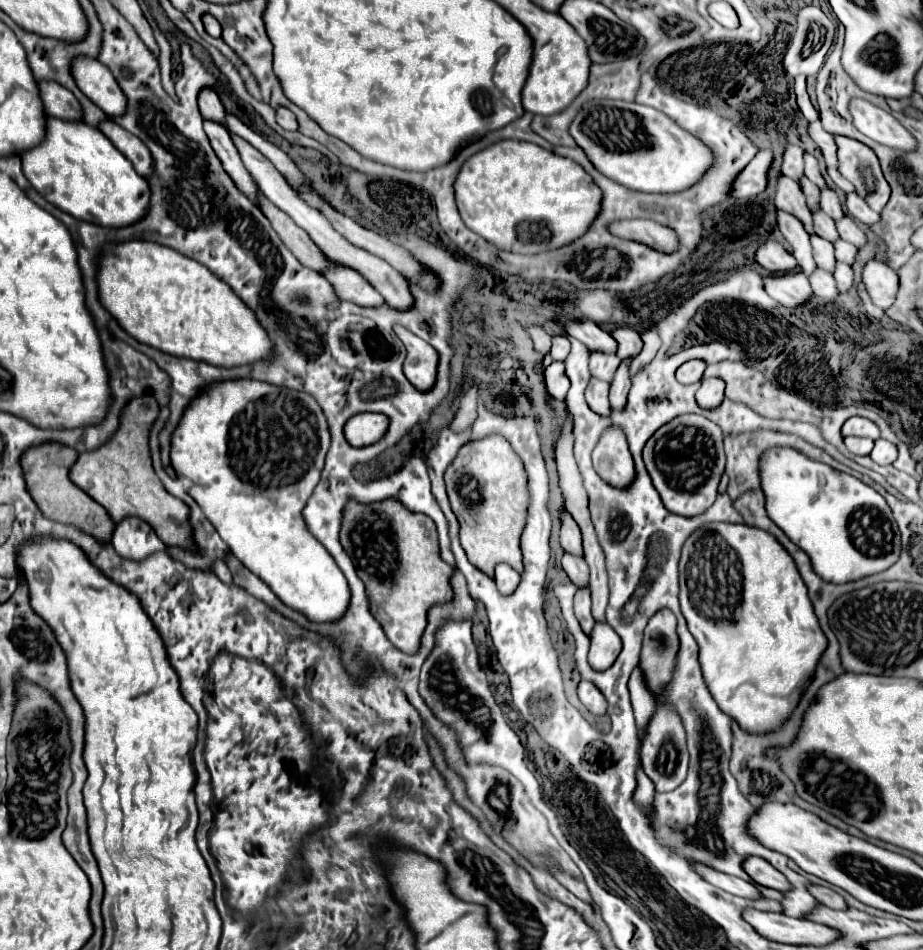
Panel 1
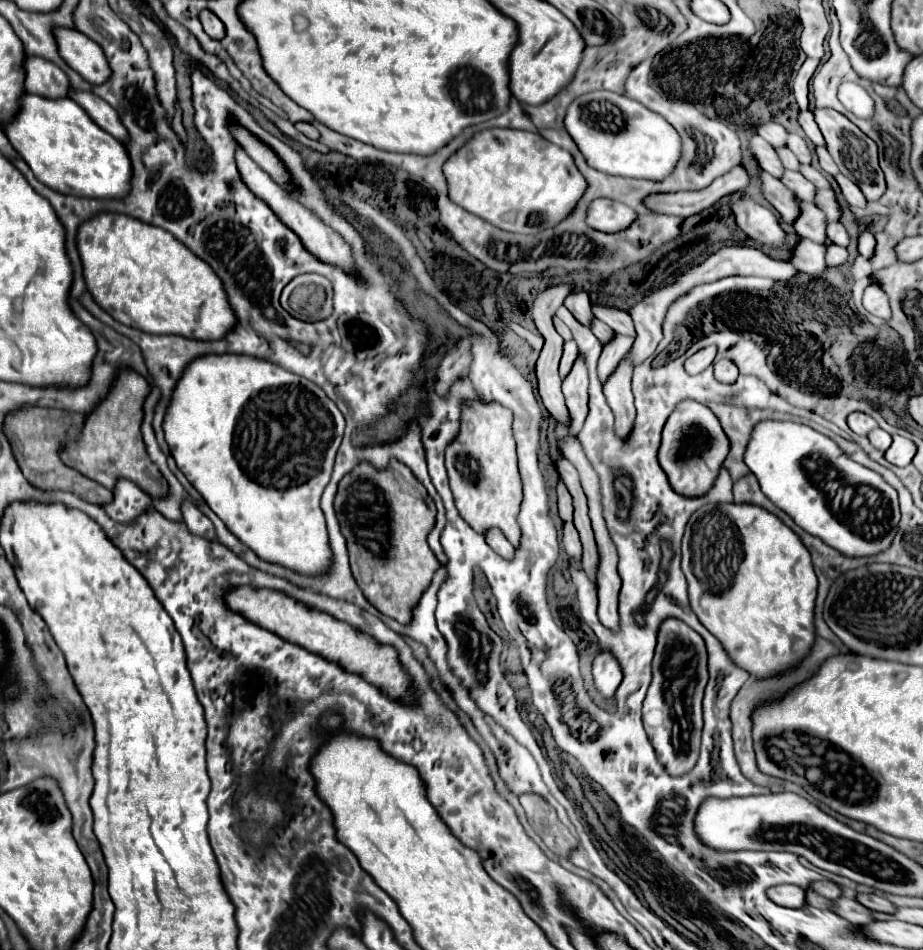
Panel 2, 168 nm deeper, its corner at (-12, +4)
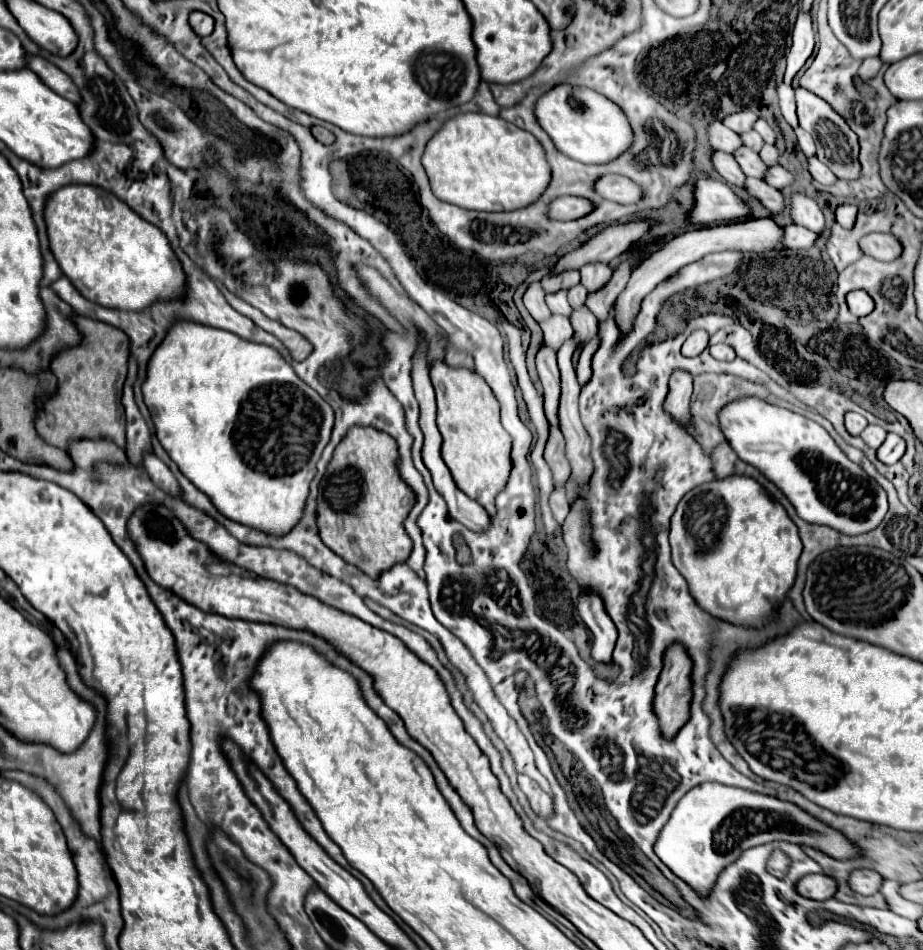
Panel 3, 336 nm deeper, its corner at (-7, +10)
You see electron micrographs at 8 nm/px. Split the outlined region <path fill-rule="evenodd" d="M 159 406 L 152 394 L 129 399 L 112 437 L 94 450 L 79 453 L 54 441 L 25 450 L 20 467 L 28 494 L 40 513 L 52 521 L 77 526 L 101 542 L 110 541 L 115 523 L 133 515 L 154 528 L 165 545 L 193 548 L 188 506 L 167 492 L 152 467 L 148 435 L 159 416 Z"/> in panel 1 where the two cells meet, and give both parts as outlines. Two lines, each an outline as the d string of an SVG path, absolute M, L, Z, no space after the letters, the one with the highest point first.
M141 394L129 399L121 410L119 426L112 437L99 448L79 453L70 467L69 478L102 505L119 523L127 515L147 522L165 545L193 548L191 527L188 523L189 508L177 496L169 494L152 467L148 435L153 422L159 416L159 403L152 394Z
M54 441L43 442L28 448L20 458L25 487L44 517L77 526L85 534L101 542L110 541L115 525L112 517L102 505L85 494L84 490L69 478L70 467L74 465L78 454L79 452L71 446Z

